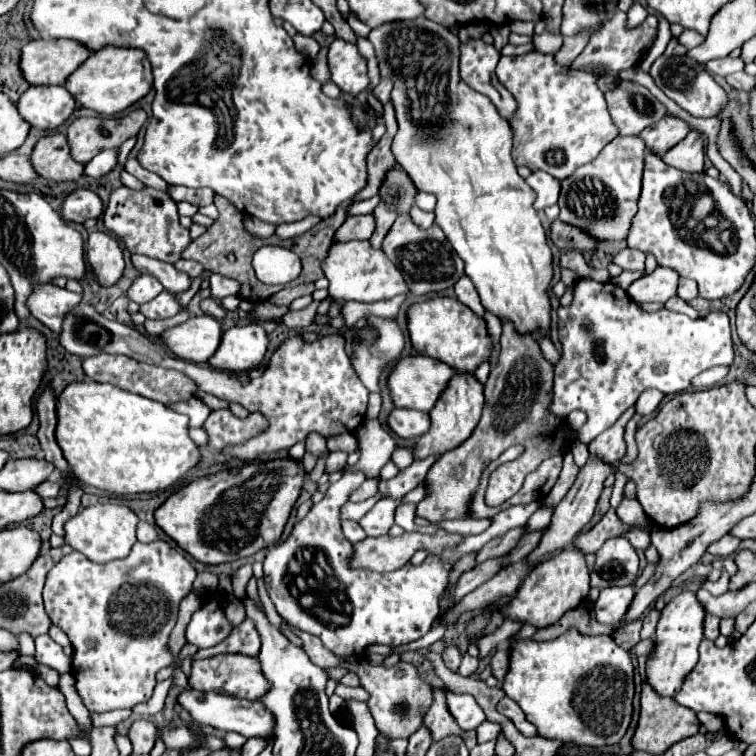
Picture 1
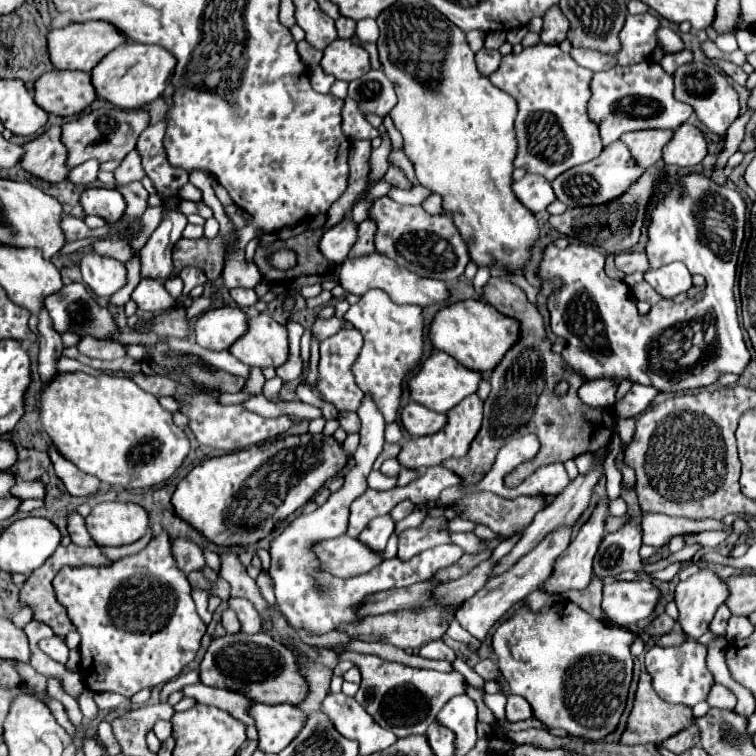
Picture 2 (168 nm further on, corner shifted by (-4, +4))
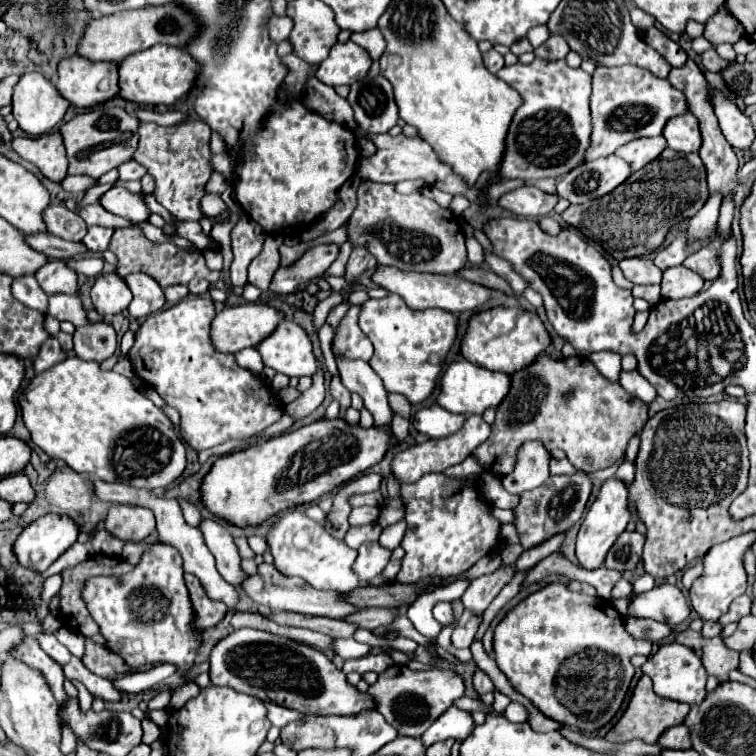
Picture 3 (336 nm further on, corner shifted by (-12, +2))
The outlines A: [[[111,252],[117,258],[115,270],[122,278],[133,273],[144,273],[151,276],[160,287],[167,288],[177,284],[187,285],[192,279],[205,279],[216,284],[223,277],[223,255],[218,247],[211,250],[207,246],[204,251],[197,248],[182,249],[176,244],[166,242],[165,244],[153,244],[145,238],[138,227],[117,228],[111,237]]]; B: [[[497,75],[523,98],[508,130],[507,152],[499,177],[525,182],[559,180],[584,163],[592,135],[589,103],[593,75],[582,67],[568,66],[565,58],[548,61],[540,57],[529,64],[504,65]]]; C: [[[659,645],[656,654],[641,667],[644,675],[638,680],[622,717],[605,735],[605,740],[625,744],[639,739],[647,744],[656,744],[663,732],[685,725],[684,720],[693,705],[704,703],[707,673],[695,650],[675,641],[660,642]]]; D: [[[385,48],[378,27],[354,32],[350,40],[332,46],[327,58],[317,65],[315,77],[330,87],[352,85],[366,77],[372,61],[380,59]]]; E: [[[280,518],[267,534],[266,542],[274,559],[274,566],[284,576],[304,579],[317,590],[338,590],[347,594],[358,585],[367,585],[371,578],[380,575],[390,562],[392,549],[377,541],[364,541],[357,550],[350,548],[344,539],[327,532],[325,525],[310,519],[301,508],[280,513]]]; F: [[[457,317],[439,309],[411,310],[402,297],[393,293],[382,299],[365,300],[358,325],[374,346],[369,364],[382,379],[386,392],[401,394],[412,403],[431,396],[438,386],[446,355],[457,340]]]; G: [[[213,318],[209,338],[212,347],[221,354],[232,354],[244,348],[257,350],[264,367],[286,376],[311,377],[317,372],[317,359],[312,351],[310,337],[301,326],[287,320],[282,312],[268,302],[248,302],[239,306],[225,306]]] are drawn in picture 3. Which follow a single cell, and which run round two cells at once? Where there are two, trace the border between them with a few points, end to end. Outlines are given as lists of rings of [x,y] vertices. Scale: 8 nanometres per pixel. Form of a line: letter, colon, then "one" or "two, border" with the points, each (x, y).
A: two, border (203, 251), (202, 255), (206, 265), (213, 270), (221, 271)
B: one
C: two, border (644, 675), (646, 674), (651, 679), (652, 689), (658, 695), (684, 701), (691, 706)
D: two, border (350, 40), (363, 47), (373, 59)
E: two, border (357, 550), (352, 567), (360, 583)
F: one
G: two, border (285, 318), (270, 333), (255, 347)

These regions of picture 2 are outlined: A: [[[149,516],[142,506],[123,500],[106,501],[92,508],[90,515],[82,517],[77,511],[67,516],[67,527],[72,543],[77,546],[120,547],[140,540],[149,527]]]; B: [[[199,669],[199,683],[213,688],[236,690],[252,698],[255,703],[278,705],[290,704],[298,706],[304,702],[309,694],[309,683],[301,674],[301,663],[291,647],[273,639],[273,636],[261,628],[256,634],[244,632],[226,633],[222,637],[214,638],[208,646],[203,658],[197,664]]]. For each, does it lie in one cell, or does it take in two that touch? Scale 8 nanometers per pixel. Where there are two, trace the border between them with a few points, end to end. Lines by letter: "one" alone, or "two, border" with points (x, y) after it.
A: two, border (85, 518), (84, 526), (95, 544)
B: one

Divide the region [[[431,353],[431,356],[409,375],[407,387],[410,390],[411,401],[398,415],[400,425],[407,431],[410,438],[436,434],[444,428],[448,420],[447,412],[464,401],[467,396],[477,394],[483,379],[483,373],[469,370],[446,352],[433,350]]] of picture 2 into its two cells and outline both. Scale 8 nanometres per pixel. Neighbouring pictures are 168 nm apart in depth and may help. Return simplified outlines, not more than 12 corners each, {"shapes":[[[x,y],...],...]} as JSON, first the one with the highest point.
{"shapes":[[[446,352],[409,375],[411,401],[447,413],[477,394],[483,373]],[[410,401],[398,420],[411,438],[436,434],[447,413]]]}

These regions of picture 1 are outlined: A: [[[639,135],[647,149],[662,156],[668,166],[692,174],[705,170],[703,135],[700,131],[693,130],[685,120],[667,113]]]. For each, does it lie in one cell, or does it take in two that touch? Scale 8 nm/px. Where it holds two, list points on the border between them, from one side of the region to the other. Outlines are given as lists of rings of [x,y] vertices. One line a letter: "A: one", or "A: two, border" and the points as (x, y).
A: two, border (692, 130), (672, 145), (662, 156)

